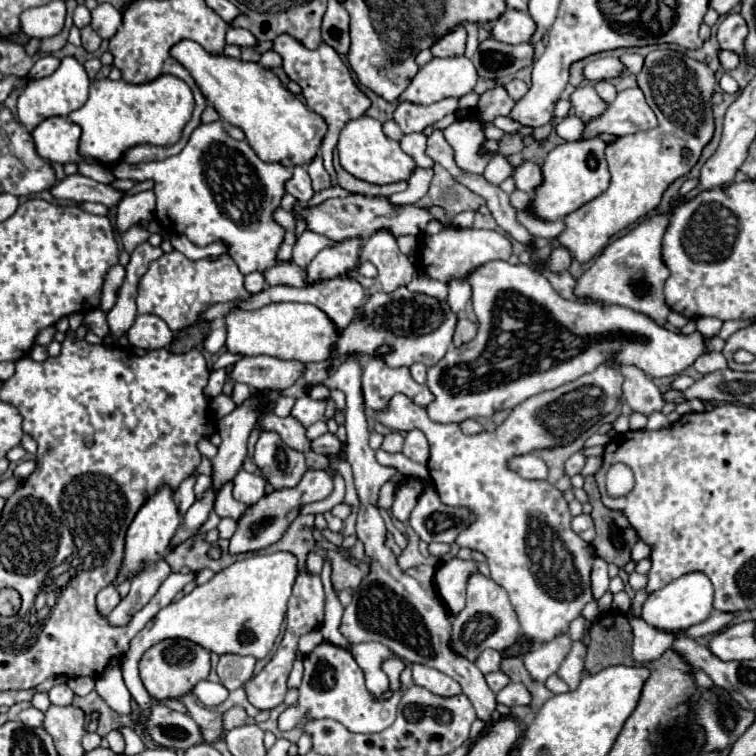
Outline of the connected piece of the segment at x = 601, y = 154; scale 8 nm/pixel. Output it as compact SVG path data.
M599 138L563 142L549 152L543 164L543 184L533 194L533 214L543 220L559 220L569 212L581 208L589 200L603 194L611 182L607 160L605 160L607 144Z

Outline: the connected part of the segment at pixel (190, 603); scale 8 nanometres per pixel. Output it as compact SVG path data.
M273 552L273 554L259 554L259 556L255 554L217 572L207 584L195 586L195 590L183 596L179 602L171 602L169 606L165 606L131 640L129 650L121 660L125 686L129 688L139 708L145 714L149 714L153 700L149 698L145 686L141 684L137 664L145 654L145 650L149 650L153 644L161 640L187 638L215 654L231 652L241 656L249 654L255 658L265 658L279 634L287 610L287 600L291 598L291 590L297 576L299 576L299 568L297 568L295 554L291 552Z

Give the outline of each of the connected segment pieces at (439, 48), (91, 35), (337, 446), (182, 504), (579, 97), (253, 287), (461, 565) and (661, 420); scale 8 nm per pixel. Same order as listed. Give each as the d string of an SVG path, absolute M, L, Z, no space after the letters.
M457 26L453 32L449 32L449 36L443 36L437 44L433 44L431 52L433 56L439 56L439 58L463 56L465 42L467 42L467 32L463 26Z
M85 26L81 30L81 38L83 38L83 48L87 52L95 52L99 46L101 46L101 38L97 36L97 32L91 28L91 26Z
M327 432L327 434L323 434L321 438L317 438L317 444L313 444L313 450L317 450L317 452L323 452L323 454L341 454L341 452L345 452L345 444L347 442L341 442L335 434L331 434L331 432Z
M195 476L187 478L179 490L177 490L177 508L179 508L179 514L185 516L185 512L193 506L195 502L195 494L193 494L193 484L195 484Z
M581 84L571 94L571 104L575 108L575 114L583 122L591 122L591 120L599 118L607 110L607 102L603 102L601 96L597 96L593 84Z
M251 272L245 276L245 288L253 294L253 292L259 292L261 288L265 286L265 278L261 272Z
M453 558L441 564L439 570L435 572L435 584L439 596L443 598L451 614L457 614L461 612L461 608L465 608L465 586L473 572L477 572L477 562L473 558L469 560Z
M653 412L649 416L649 424L647 424L647 430L661 430L661 428L667 428L669 426L669 420L663 412Z

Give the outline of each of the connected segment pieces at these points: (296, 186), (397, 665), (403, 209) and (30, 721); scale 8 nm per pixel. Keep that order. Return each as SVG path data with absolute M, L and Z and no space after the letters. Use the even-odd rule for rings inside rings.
M305 166L293 168L293 178L287 182L285 188L287 188L287 192L293 194L301 204L307 204L307 202L313 198L313 194L315 194Z
M397 656L387 658L387 660L381 664L383 672L385 672L387 678L389 678L389 690L383 692L383 694L381 694L379 698L375 698L375 700L387 700L387 698L393 696L393 692L399 692L399 690L401 690L401 672L405 670L405 666L407 666L407 664L405 664L401 658L397 658Z
M349 194L345 198L331 198L315 208L301 208L301 204L297 202L295 210L297 210L297 218L307 220L309 230L323 234L331 240L349 240L349 238L367 240L379 230L387 230L395 238L399 238L403 234L419 236L425 232L425 226L431 220L437 220L441 224L451 224L451 218L447 216L447 212L441 206L429 206L429 208L419 208L415 204L395 206L385 196L363 196L363 194Z
M31 706L31 708L19 712L19 720L21 720L25 726L41 726L41 722L43 722L43 712L39 712L37 708Z

